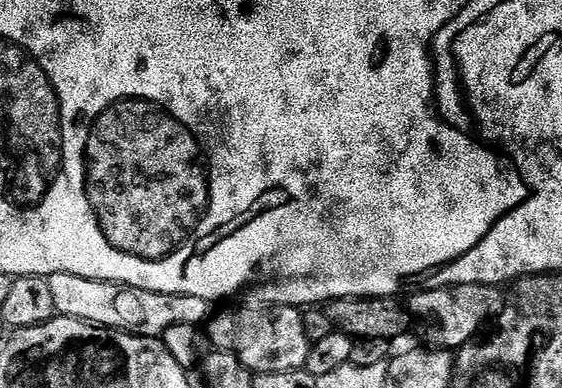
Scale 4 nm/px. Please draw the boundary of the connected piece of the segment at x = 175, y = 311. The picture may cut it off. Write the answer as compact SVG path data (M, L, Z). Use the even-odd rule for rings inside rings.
M56 274L49 277L52 296L56 298L56 313L86 320L100 328L132 332L136 336L161 337L172 326L207 323L211 315L211 301L192 294L160 294L130 284L113 284L107 280L80 278L76 274Z

